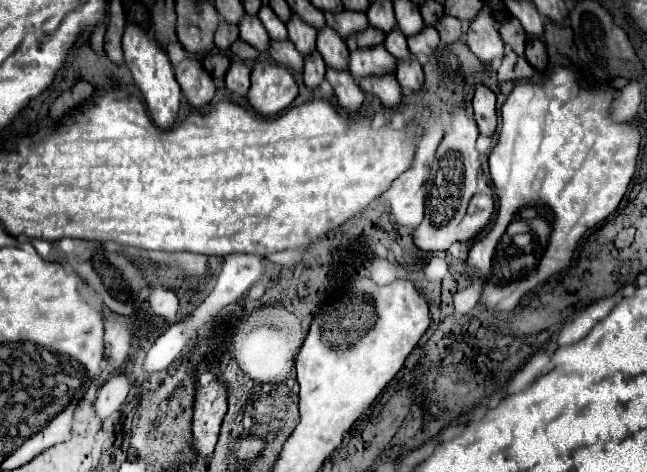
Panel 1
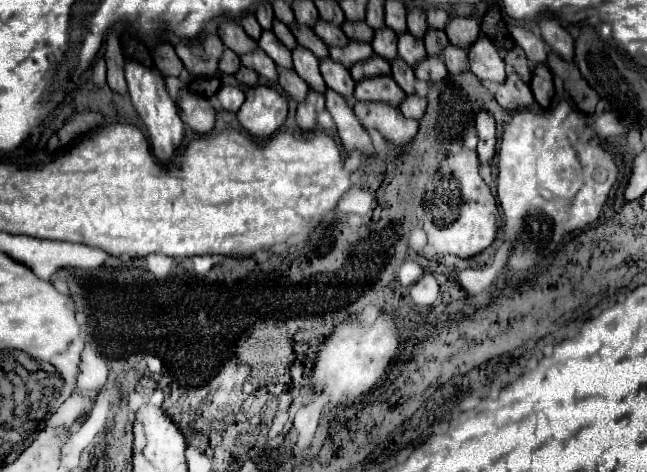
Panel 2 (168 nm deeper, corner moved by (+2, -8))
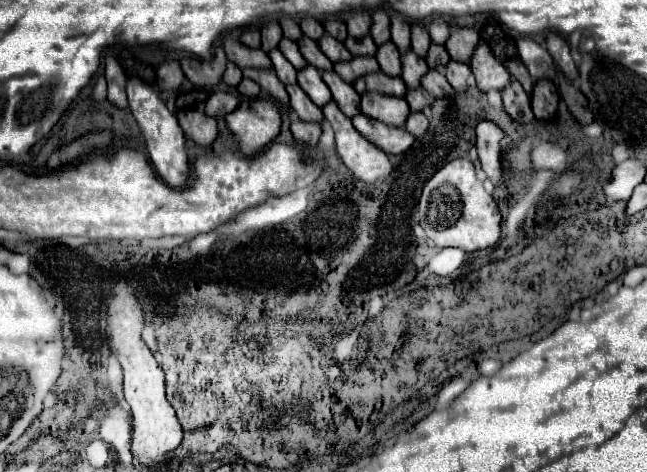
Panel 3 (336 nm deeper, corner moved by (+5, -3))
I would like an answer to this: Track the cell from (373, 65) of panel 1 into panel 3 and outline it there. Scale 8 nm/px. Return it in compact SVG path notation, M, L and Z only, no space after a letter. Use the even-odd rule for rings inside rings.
M365 93L361 99L361 113L369 119L381 121L389 127L403 127L409 117L409 105L405 99L387 97L381 93Z

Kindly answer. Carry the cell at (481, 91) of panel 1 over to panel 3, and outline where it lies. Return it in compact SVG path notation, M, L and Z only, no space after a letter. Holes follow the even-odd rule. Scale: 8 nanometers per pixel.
M481 121L477 125L477 153L479 153L479 161L481 167L485 171L485 175L489 177L489 181L497 187L501 185L501 175L503 175L503 167L501 167L501 141L503 141L505 133L491 121Z

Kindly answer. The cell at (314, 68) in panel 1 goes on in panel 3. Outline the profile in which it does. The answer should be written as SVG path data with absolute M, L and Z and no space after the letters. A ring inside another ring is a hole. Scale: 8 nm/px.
M293 121L291 123L291 133L293 133L293 137L295 137L297 143L315 147L317 141L319 141L319 137L321 137L321 125L317 125L317 123L305 123L305 121Z

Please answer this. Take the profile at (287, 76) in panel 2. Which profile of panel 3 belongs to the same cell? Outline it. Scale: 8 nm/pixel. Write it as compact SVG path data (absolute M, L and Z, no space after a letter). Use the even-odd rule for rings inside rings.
M289 85L287 93L291 97L291 107L293 111L299 115L301 121L315 121L315 123L323 123L323 113L317 105L313 105L313 101L305 95L305 91L299 85Z

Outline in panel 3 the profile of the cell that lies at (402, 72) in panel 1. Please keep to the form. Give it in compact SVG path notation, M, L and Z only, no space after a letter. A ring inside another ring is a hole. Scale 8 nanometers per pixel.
M411 113L409 119L407 119L407 125L405 125L405 129L417 139L425 135L427 127L429 127L429 121L427 121L427 117L423 113Z

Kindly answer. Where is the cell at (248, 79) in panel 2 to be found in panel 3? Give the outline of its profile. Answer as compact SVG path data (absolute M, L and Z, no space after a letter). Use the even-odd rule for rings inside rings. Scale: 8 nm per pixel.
M243 79L243 81L239 83L237 91L239 91L245 99L257 99L259 93L261 93L261 89L257 87L257 83L253 83L251 79Z

